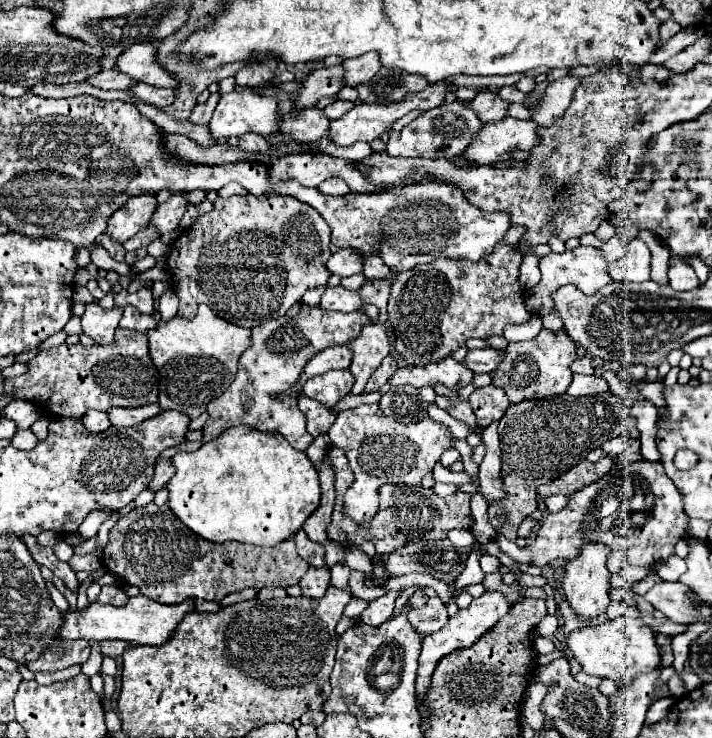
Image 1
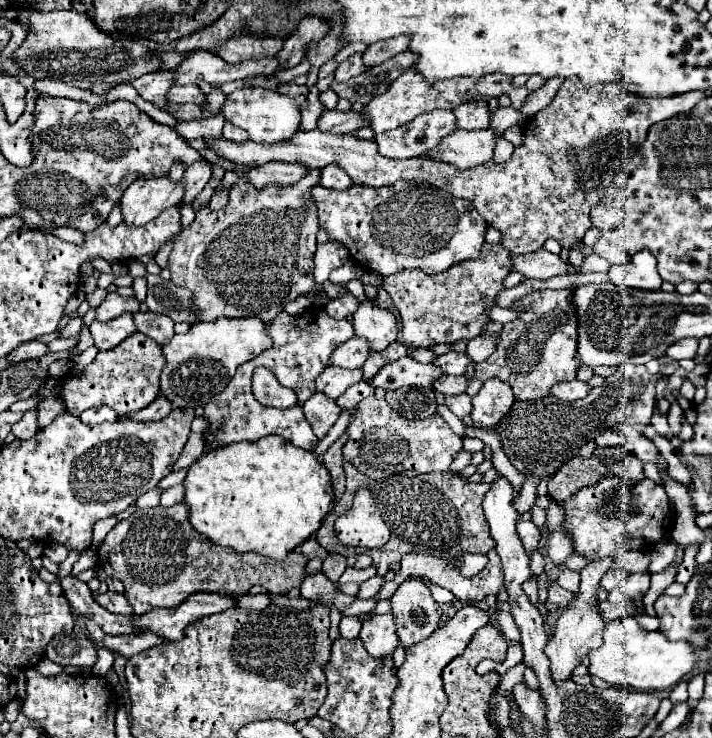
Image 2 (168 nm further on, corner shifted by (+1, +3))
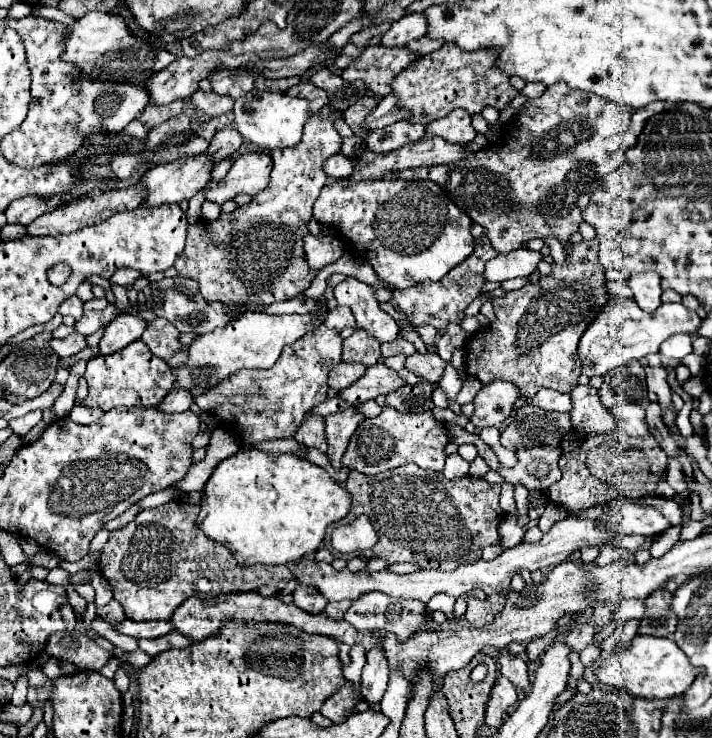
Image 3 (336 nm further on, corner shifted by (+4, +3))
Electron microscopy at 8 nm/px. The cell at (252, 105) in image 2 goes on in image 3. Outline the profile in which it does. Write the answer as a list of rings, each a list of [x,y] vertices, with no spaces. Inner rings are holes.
[[[250,91],[234,101],[234,127],[256,147],[270,151],[274,147],[294,147],[302,139],[302,127],[308,119],[308,101],[284,93]]]

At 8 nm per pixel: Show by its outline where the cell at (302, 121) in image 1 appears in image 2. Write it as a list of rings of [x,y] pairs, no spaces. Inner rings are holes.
[[[325,111],[319,119],[319,131],[329,133],[355,133],[361,127],[369,127],[369,121],[363,121],[363,113],[341,113],[341,111]]]

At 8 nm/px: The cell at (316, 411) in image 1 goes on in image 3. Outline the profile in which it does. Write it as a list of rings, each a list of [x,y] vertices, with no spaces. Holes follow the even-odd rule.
[[[312,415],[302,421],[302,427],[298,429],[298,435],[294,435],[296,441],[318,449],[320,453],[326,453],[326,437],[324,437],[324,417]]]

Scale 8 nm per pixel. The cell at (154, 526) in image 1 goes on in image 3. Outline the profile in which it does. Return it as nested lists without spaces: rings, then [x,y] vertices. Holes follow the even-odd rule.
[[[168,501],[168,503],[160,505],[160,507],[140,511],[140,513],[134,517],[134,521],[130,521],[126,527],[122,527],[122,529],[118,529],[118,531],[110,533],[110,539],[108,539],[108,543],[106,543],[106,545],[104,545],[104,549],[102,549],[102,555],[100,555],[100,561],[98,561],[98,569],[100,569],[100,573],[102,573],[108,581],[110,581],[112,591],[114,591],[114,599],[116,599],[116,601],[124,607],[126,617],[130,617],[130,619],[134,619],[134,621],[168,619],[168,617],[174,613],[174,609],[176,609],[182,601],[186,601],[188,597],[192,597],[192,595],[196,595],[196,597],[216,597],[218,593],[256,591],[260,585],[274,585],[274,587],[278,587],[278,589],[284,589],[284,587],[286,587],[286,583],[292,579],[292,573],[290,573],[288,565],[280,565],[280,567],[276,567],[276,565],[262,565],[262,563],[258,563],[258,565],[250,565],[250,567],[242,567],[242,565],[238,565],[238,563],[236,563],[236,559],[230,555],[230,551],[228,551],[228,549],[224,549],[224,547],[222,547],[222,545],[218,545],[216,541],[210,541],[210,537],[206,537],[206,535],[204,535],[204,533],[196,527],[196,517],[198,517],[198,511],[200,511],[200,507],[198,507],[198,505],[192,505],[192,503],[186,503],[186,501]]]

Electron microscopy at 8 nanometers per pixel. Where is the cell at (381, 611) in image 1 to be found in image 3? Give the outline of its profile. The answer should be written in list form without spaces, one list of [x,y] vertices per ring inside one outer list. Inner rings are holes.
[[[378,643],[366,653],[366,665],[362,669],[362,693],[366,695],[368,703],[376,703],[384,697],[388,673],[388,659],[384,655],[382,645]]]

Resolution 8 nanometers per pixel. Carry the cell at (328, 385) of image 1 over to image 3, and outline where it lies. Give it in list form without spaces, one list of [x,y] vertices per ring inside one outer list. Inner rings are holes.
[[[340,363],[330,371],[328,387],[338,393],[338,391],[350,387],[356,379],[360,379],[364,375],[364,371],[366,371],[366,367],[362,363]]]

